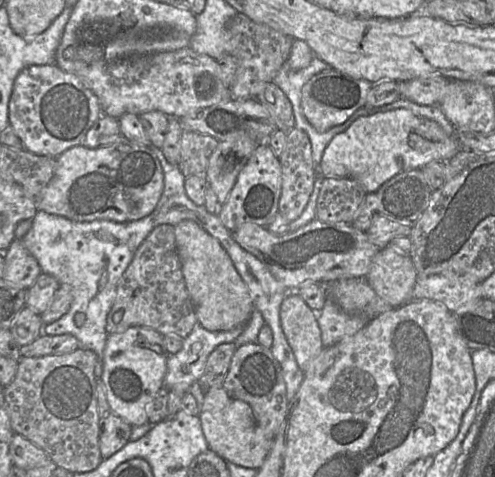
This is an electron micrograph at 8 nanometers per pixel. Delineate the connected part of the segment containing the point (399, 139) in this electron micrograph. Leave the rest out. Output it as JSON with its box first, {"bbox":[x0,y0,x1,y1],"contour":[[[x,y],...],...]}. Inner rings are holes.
{"bbox":[319,108,461,193],"contour":[[[401,108],[359,117],[345,131],[334,136],[323,152],[319,171],[325,178],[354,179],[366,193],[372,193],[399,173],[421,169],[432,161],[450,160],[461,149],[458,140],[448,136],[439,124]]]}

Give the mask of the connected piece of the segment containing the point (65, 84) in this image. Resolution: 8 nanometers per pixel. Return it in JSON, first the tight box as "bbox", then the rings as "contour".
{"bbox":[8,64,102,158],"contour":[[[56,64],[34,65],[23,69],[15,79],[8,107],[9,124],[25,149],[36,155],[57,158],[66,150],[81,145],[89,129],[102,116],[98,98],[75,75]]]}

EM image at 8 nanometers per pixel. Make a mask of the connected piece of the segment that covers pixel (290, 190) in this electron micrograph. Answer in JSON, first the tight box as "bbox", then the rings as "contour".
{"bbox":[278,128,316,223],"contour":[[[294,128],[286,134],[286,143],[279,157],[282,187],[278,214],[290,223],[304,211],[316,180],[316,164],[312,158],[308,135]]]}

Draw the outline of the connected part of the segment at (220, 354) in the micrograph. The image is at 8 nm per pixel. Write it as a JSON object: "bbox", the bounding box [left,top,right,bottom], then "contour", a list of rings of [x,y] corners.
{"bbox":[198,343,237,394],"contour":[[[222,343],[209,355],[205,371],[198,383],[205,394],[211,388],[221,388],[230,367],[237,346],[234,343]]]}

